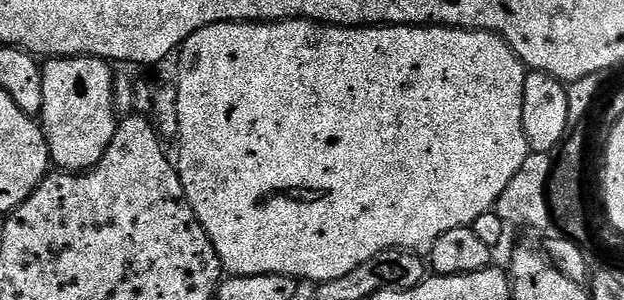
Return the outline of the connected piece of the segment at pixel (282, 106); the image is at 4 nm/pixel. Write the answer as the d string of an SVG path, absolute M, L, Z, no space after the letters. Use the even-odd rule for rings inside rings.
M286 18L284 22L220 22L199 28L179 48L181 54L181 71L177 74L175 85L178 90L178 120L181 157L177 166L177 175L181 178L185 199L191 204L199 224L207 232L211 244L221 261L221 269L226 275L238 274L282 274L300 280L302 283L320 284L339 280L339 276L347 276L347 272L355 272L359 264L367 264L371 256L384 250L428 251L429 247L443 236L443 232L451 232L455 228L472 227L479 216L490 213L497 201L503 196L503 190L511 183L519 172L523 162L531 153L529 141L523 132L523 84L527 68L515 56L513 49L490 30L461 30L458 26L326 26L323 22L311 22L308 18Z

